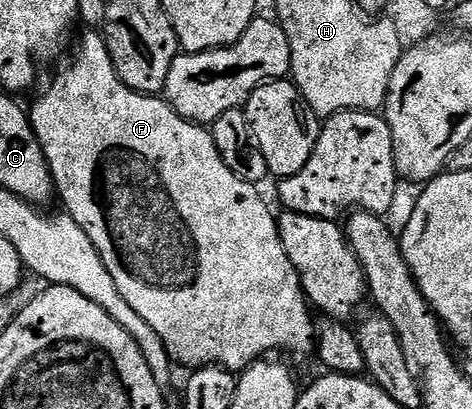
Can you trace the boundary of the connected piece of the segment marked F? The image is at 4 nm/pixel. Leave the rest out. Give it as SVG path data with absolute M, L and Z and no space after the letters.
M100 32L89 33L78 43L73 62L46 87L45 94L34 103L33 109L28 110L28 114L33 133L39 139L45 161L49 164L56 196L61 196L61 201L65 204L64 212L73 217L79 227L83 227L87 239L91 239L91 243L99 251L111 279L115 279L119 295L127 299L131 311L136 311L142 319L147 319L149 326L158 333L159 339L163 339L163 347L178 366L215 365L230 371L244 371L254 361L272 354L269 353L272 349L286 349L289 353L314 352L315 317L305 292L301 289L299 275L283 247L278 218L275 213L273 217L268 203L261 198L262 190L239 179L239 175L235 175L235 171L231 171L231 167L223 163L223 155L219 155L212 132L206 126L179 116L168 101L160 96L128 89L111 63L107 43Z

